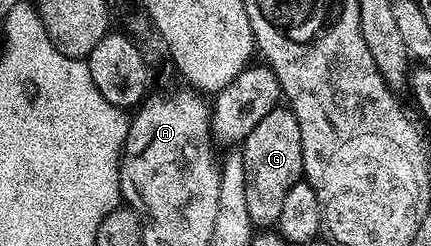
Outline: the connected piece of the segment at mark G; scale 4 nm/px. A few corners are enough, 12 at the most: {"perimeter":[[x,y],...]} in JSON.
{"perimeter":[[286,106],[241,145],[247,213],[272,228],[300,182],[302,131]]}

